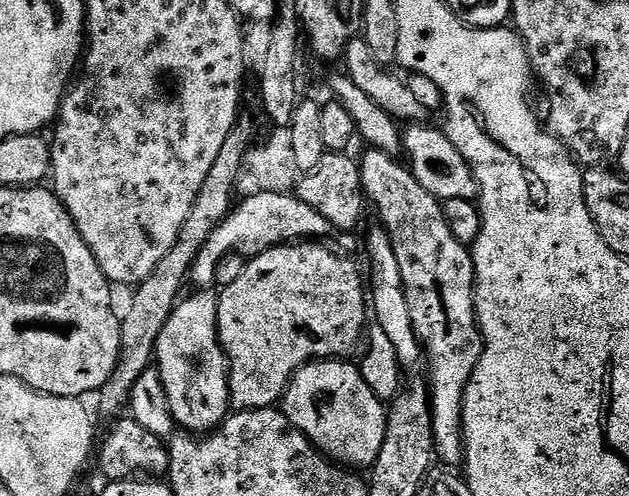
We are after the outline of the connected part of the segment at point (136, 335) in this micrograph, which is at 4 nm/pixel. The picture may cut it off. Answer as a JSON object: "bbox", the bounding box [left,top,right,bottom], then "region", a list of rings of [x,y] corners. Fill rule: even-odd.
{"bbox":[97,110,256,419],"region":[[[247,110],[240,111],[238,120],[235,121],[229,136],[225,138],[224,147],[218,152],[217,160],[214,161],[205,178],[201,192],[194,202],[193,211],[190,212],[189,218],[181,228],[177,243],[170,249],[165,259],[157,264],[157,268],[150,273],[150,276],[138,283],[134,289],[136,292],[131,300],[131,306],[126,314],[124,312],[121,320],[122,344],[117,368],[113,370],[112,376],[97,392],[99,408],[103,415],[112,417],[111,419],[118,417],[130,403],[133,385],[140,379],[142,372],[150,369],[154,361],[156,341],[180,299],[181,293],[179,294],[179,292],[184,282],[185,284],[187,282],[196,256],[217,224],[223,222],[233,208],[235,200],[233,192],[242,177],[245,156],[254,143],[253,136],[256,130],[256,118]]]}

